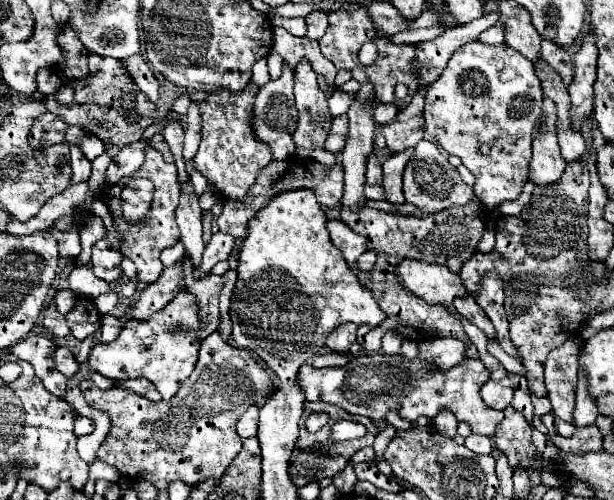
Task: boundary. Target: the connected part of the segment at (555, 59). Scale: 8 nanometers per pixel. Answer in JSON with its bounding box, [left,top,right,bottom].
[540,38,572,86]

